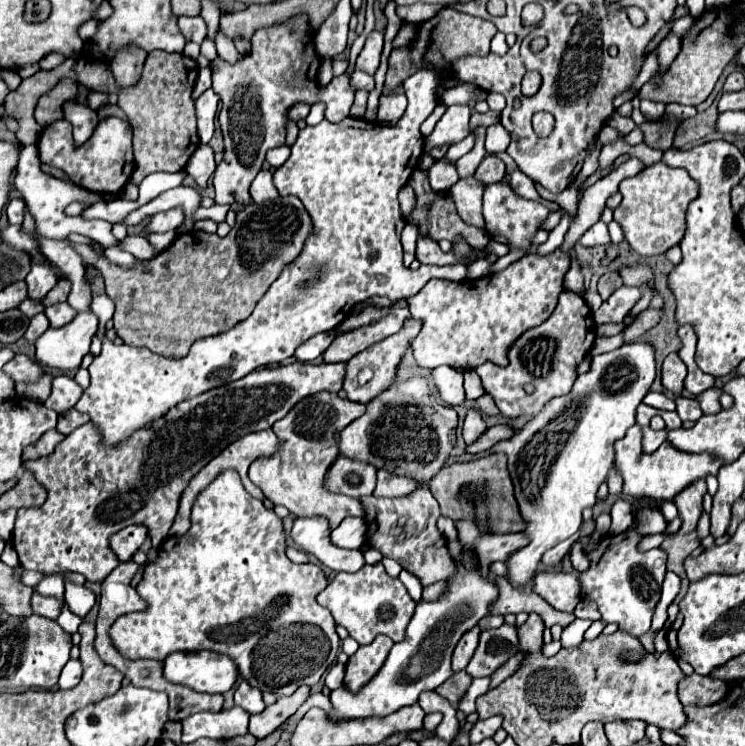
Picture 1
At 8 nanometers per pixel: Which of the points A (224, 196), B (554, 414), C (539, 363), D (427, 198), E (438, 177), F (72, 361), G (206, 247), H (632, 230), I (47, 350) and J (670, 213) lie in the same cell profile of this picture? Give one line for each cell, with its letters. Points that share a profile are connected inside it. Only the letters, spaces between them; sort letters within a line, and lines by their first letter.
A
B
C
D
E
F I
G
H J

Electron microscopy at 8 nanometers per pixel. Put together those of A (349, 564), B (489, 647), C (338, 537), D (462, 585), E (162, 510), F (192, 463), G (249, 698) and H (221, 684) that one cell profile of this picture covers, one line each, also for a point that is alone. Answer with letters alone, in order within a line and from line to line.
A
B
C
D
E F
G
H

